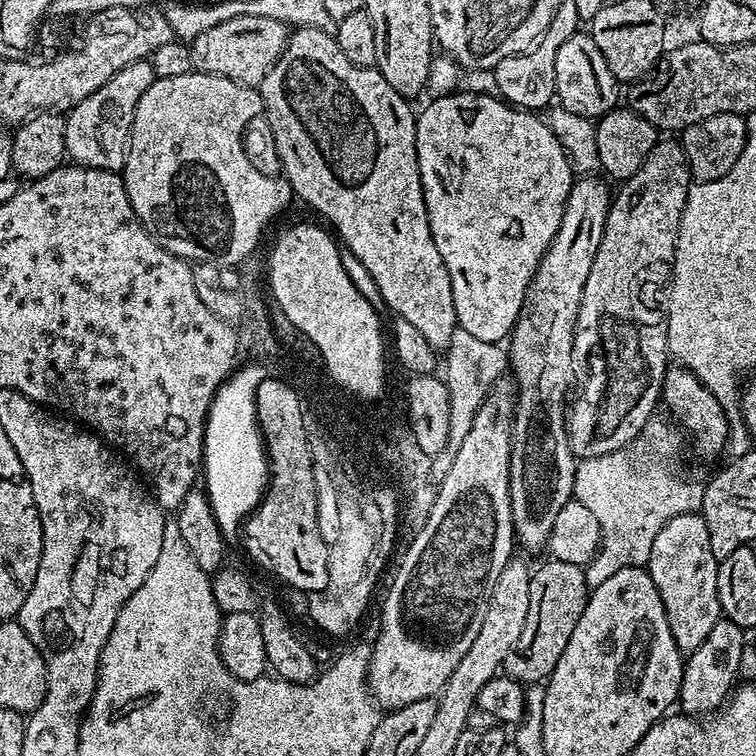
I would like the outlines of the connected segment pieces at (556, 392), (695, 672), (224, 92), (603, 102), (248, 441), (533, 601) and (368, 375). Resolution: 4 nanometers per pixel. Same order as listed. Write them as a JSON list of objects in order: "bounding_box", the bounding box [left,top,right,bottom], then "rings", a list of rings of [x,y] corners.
[{"bounding_box":[506,176,613,553],"rings":[[[584,176],[573,183],[564,203],[562,226],[558,226],[558,234],[554,234],[530,282],[520,317],[516,320],[512,335],[506,344],[506,364],[510,374],[512,370],[512,376],[516,379],[516,409],[510,438],[510,510],[515,543],[519,547],[521,544],[525,553],[536,552],[539,548],[541,551],[547,545],[550,530],[554,530],[554,518],[558,518],[558,510],[562,510],[562,506],[566,506],[566,502],[573,499],[572,487],[578,460],[573,456],[568,441],[566,397],[569,395],[568,383],[572,380],[572,364],[574,365],[572,347],[578,306],[582,302],[582,290],[586,286],[586,278],[590,278],[590,266],[594,266],[594,254],[598,254],[598,246],[602,242],[606,218],[612,205],[613,193],[610,188],[608,192],[607,186],[603,184],[605,181],[600,180]]]},{"bounding_box":[678,618,745,718],"rings":[[[722,618],[716,623],[714,630],[710,630],[706,642],[702,642],[698,650],[687,653],[678,697],[681,713],[703,718],[724,707],[737,683],[736,675],[739,674],[740,663],[744,660],[744,636],[745,629],[739,628],[733,620]]]},{"bounding_box":[122,71,294,266],"rings":[[[190,71],[186,74],[178,74],[178,78],[162,78],[155,80],[138,98],[138,106],[134,110],[134,122],[132,123],[132,136],[128,140],[128,157],[122,169],[126,194],[130,198],[130,206],[134,206],[134,214],[142,222],[142,226],[148,233],[161,244],[170,254],[189,262],[199,262],[201,264],[226,264],[229,266],[239,266],[244,260],[251,257],[259,246],[260,239],[264,236],[264,231],[268,228],[268,223],[294,200],[294,193],[290,182],[285,180],[283,175],[277,174],[268,176],[257,169],[247,156],[244,149],[245,128],[250,121],[259,117],[264,112],[264,100],[259,91],[255,88],[247,88],[245,84],[234,82],[230,78],[222,78],[214,74],[205,72]]]},{"bounding_box":[554,34,618,118],"rings":[[[577,34],[566,38],[566,43],[558,49],[558,58],[554,58],[554,82],[556,83],[555,99],[559,107],[570,110],[574,114],[599,118],[617,107],[618,81],[610,70],[606,58],[602,58],[602,50],[598,50],[591,35]]]},{"bounding_box":[202,362,268,530],"rings":[[[248,362],[240,367],[216,392],[204,426],[202,476],[208,479],[207,498],[223,530],[241,527],[245,517],[260,503],[268,483],[268,458],[260,426],[256,423],[256,391],[265,378],[260,362]]]},{"bounding_box":[502,558,590,686],"rings":[[[551,558],[545,561],[540,569],[537,567],[532,573],[526,626],[522,626],[518,642],[514,642],[506,654],[502,669],[503,675],[514,678],[525,686],[539,685],[552,675],[554,666],[558,666],[562,650],[566,650],[566,642],[570,642],[570,634],[574,634],[574,626],[578,626],[578,618],[582,618],[582,610],[586,610],[590,595],[581,565]]]},{"bounding_box":[266,224,386,396],"rings":[[[296,224],[277,238],[268,268],[266,264],[270,296],[278,306],[282,306],[286,318],[290,318],[298,330],[322,345],[322,350],[328,355],[328,369],[337,371],[337,379],[348,388],[362,390],[365,396],[376,396],[378,352],[386,346],[384,332],[380,329],[380,316],[344,269],[341,249],[329,236],[316,224]]]}]

